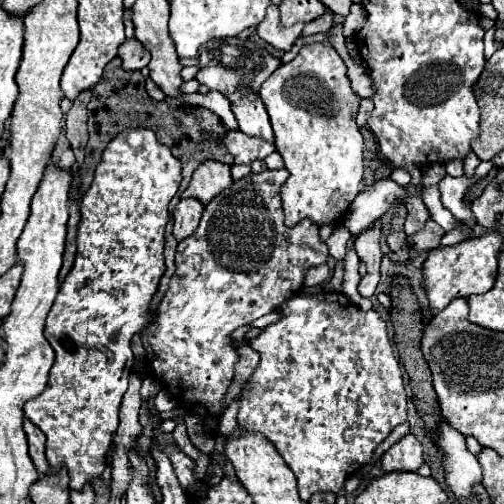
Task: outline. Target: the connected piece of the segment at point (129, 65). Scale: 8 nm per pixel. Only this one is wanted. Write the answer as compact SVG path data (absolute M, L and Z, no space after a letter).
M134 38L134 40L126 40L120 50L118 50L118 56L122 58L122 68L124 70L142 70L148 66L150 62L150 54L148 50Z

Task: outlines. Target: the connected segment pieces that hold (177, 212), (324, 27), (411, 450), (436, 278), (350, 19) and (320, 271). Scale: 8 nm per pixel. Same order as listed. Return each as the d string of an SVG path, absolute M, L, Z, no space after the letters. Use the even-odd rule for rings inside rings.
M196 198L178 202L178 206L174 208L174 238L176 240L188 238L196 230L202 218L202 210L204 210L204 204L196 202Z
M326 12L324 16L308 22L304 26L304 36L312 36L312 34L318 34L318 32L328 32L332 28L332 14Z
M408 434L382 456L380 468L382 472L416 472L422 462L422 444L416 436Z
M486 234L480 238L468 238L456 246L432 250L422 266L424 274L422 288L426 290L430 306L434 310L444 310L454 298L468 300L472 294L488 292L496 280L500 246L502 246L500 234Z
M352 4L350 14L344 20L344 36L348 38L348 36L356 34L364 26L364 22L366 22L366 10L364 10L364 6L362 4Z
M320 264L320 266L314 266L312 270L306 272L304 276L304 286L318 286L322 284L330 274L330 268L326 264Z

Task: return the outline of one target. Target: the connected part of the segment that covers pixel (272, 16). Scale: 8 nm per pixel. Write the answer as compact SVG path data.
M270 6L268 14L266 14L266 20L258 26L256 32L258 32L258 36L262 40L266 40L268 44L272 44L274 48L288 52L294 46L296 38L302 34L302 26L290 26L290 28L280 26L278 8Z

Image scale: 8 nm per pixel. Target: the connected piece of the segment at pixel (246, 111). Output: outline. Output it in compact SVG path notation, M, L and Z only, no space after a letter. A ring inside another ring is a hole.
M238 90L232 92L232 94L226 94L226 92L222 92L222 94L230 100L230 108L232 108L234 116L238 120L238 126L240 126L240 130L244 134L274 142L270 118L268 118L266 106L258 98L258 94L254 94L254 92L238 92Z

